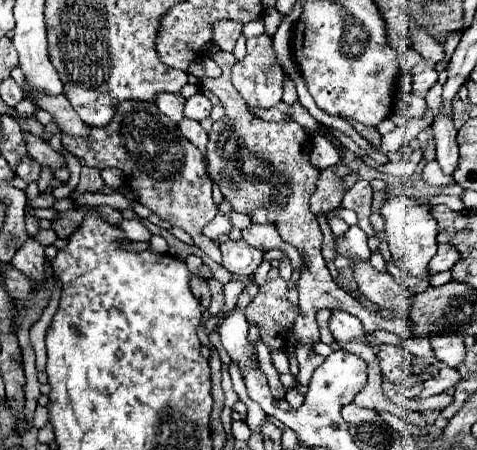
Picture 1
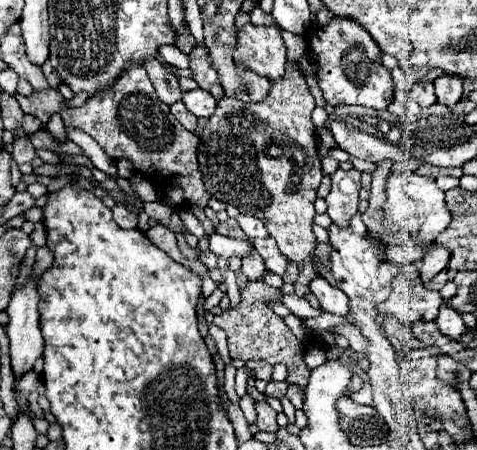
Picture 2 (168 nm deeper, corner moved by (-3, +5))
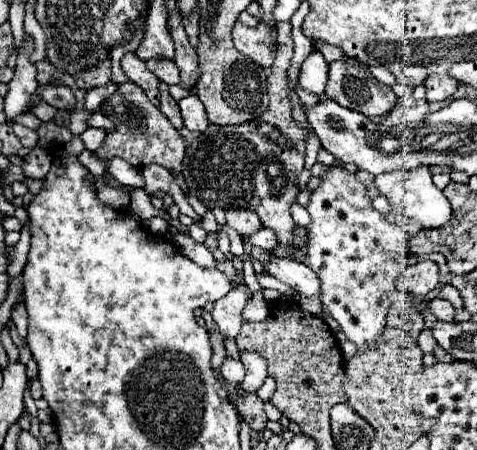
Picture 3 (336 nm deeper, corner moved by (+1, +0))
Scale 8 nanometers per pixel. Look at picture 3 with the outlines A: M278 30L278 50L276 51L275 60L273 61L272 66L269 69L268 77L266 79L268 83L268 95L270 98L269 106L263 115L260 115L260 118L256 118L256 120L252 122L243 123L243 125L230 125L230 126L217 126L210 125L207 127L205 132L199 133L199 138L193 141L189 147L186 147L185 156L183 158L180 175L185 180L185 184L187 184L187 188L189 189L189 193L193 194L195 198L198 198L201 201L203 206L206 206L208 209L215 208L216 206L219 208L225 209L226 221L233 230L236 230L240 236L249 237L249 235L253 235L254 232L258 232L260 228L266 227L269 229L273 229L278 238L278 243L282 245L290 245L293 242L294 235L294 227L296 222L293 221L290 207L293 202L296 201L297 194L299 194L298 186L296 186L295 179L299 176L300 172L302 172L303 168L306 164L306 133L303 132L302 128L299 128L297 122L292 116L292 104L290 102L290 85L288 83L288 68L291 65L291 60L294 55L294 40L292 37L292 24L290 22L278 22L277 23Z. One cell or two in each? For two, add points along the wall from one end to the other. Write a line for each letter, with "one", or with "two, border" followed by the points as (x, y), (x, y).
A: two, border (225, 209), (228, 207), (247, 207), (252, 209), (258, 215), (262, 226)

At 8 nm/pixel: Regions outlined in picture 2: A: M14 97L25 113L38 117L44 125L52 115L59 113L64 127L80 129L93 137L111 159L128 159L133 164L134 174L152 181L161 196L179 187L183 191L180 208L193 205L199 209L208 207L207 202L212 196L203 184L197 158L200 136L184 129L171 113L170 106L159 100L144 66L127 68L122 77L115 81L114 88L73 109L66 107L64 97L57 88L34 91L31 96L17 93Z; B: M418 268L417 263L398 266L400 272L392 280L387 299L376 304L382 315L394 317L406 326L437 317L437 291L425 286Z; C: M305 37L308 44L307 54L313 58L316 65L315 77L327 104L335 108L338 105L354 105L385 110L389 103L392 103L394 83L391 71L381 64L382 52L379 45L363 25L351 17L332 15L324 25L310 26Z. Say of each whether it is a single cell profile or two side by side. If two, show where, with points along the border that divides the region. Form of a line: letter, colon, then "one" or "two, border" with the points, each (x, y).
A: one
B: one
C: one

